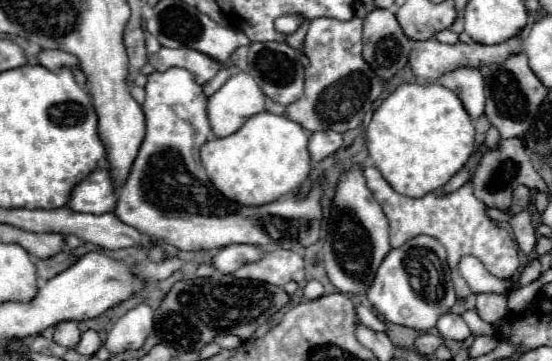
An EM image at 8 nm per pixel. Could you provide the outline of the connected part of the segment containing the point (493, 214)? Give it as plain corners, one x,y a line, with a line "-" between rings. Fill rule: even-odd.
488,208
487,215
492,220
506,221
512,225
516,243
518,243
518,247
520,247
526,255
534,249
534,245
536,245
536,231
534,231
534,227
532,227
532,221
530,221
530,215
528,215
526,209
520,211
520,213
516,213
516,215
509,215
498,209

